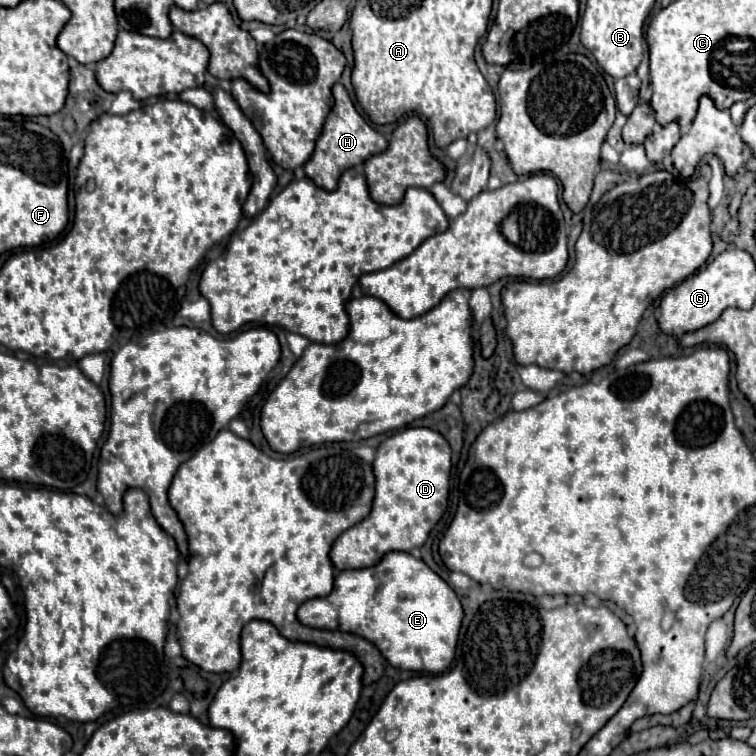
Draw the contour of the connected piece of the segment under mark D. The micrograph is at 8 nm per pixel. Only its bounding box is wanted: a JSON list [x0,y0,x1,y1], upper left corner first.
[331,427,451,569]

